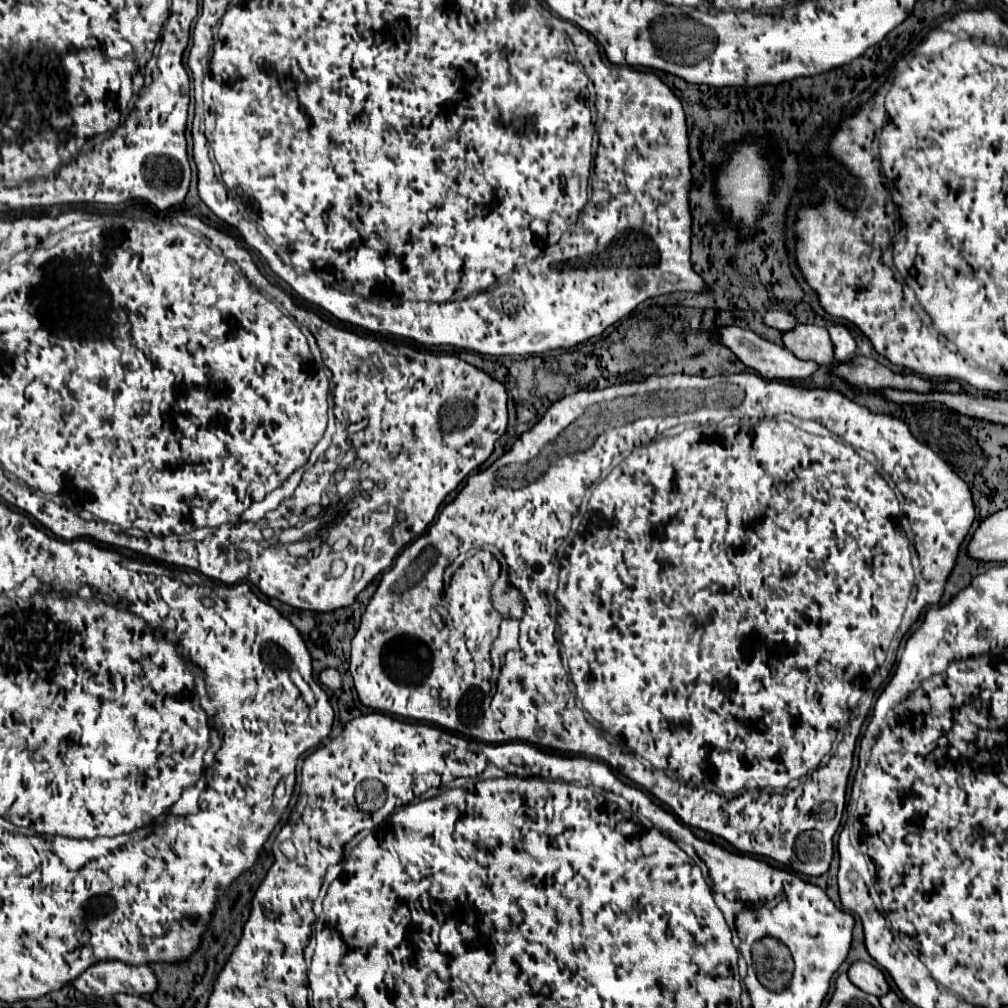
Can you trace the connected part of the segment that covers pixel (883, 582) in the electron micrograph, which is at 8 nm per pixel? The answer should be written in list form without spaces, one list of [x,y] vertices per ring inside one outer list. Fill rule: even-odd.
[[[671,374],[663,378],[651,376],[643,382],[619,384],[593,392],[581,390],[573,396],[565,396],[557,400],[529,432],[519,436],[515,446],[505,456],[495,460],[481,474],[471,476],[457,498],[441,510],[435,524],[431,524],[431,528],[423,536],[409,544],[397,556],[395,566],[387,574],[383,574],[379,588],[373,594],[361,618],[361,626],[351,642],[349,672],[353,676],[357,696],[361,704],[379,712],[389,712],[417,722],[429,722],[449,732],[457,732],[469,740],[473,738],[489,744],[529,742],[567,754],[583,754],[603,760],[611,764],[619,774],[657,796],[657,800],[669,806],[683,824],[721,836],[743,854],[771,858],[783,866],[791,866],[791,870],[797,874],[821,876],[829,870],[833,858],[833,836],[841,824],[845,808],[845,788],[849,770],[853,766],[855,744],[873,700],[873,694],[867,692],[867,686],[885,662],[887,648],[897,634],[911,588],[915,584],[915,574],[911,566],[911,544],[899,522],[901,510],[893,486],[897,486],[905,496],[907,518],[915,536],[913,546],[921,560],[917,600],[923,602],[923,606],[937,604],[937,600],[941,600],[937,598],[937,566],[955,566],[959,546],[975,520],[975,506],[969,486],[929,446],[915,440],[903,420],[887,414],[873,414],[865,406],[859,406],[833,390],[803,388],[787,382],[764,380],[757,374],[731,374],[713,378],[685,374]],[[613,460],[618,460],[617,466],[611,470],[607,480],[603,480],[593,490],[589,500],[589,510],[595,518],[591,518],[589,526],[585,528],[583,552],[557,554],[560,545],[567,538],[565,534],[570,531],[573,516],[578,512],[585,492],[591,488],[593,480],[599,478],[601,470],[613,464]],[[481,546],[489,547],[499,561],[500,552],[505,558],[505,566],[502,566],[500,577],[491,589],[491,596],[494,608],[507,619],[502,621],[499,636],[492,644],[491,662],[485,656],[485,630],[497,630],[499,626],[499,614],[493,610],[489,600],[489,588],[493,582],[489,580],[489,574],[487,578],[483,578],[485,570],[473,566],[469,570],[461,566],[467,558],[474,555],[474,548]],[[427,550],[433,550],[431,558],[421,560]],[[450,577],[451,584],[447,592],[441,594]],[[558,580],[556,602],[551,585]],[[518,590],[525,594],[527,604],[521,620],[521,634],[518,625]],[[440,614],[445,620],[445,628],[442,628]],[[557,624],[561,630],[561,642],[567,648],[571,680],[562,663],[555,632]],[[773,648],[777,648],[781,656],[779,660],[771,660]],[[721,678],[729,680],[731,694],[725,694],[721,690]],[[589,716],[603,728],[605,734],[601,734],[601,730],[597,730],[597,726],[589,722]]]

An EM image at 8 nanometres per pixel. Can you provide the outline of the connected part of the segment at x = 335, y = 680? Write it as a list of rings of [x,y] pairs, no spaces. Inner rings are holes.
[[[335,668],[321,670],[319,676],[317,676],[317,680],[319,680],[325,688],[329,688],[329,690],[337,690],[337,688],[341,688],[341,674],[339,674]]]

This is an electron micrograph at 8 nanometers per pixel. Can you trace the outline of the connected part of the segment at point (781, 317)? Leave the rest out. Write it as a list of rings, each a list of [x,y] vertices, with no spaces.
[[[781,310],[765,312],[765,314],[763,314],[763,322],[765,322],[767,326],[771,326],[771,328],[781,330],[781,332],[783,332],[783,330],[791,330],[791,328],[797,324],[797,320],[795,320],[793,314],[781,312]]]

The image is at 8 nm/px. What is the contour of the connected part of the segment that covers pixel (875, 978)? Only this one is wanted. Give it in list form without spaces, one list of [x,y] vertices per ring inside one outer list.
[[[853,962],[847,970],[847,976],[859,990],[863,990],[867,994],[883,996],[889,992],[889,986],[887,986],[883,972],[869,962]]]

